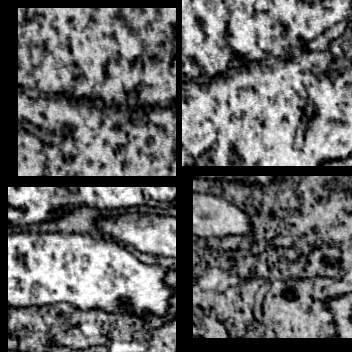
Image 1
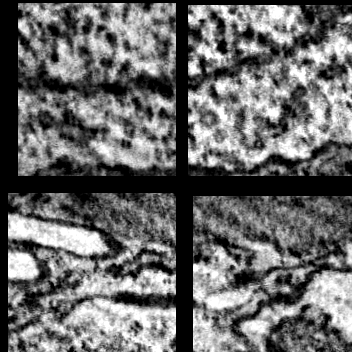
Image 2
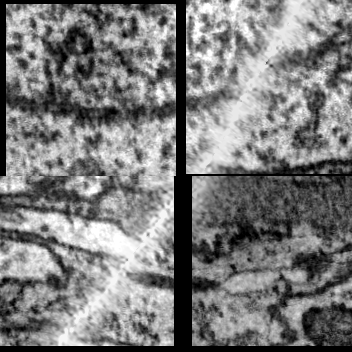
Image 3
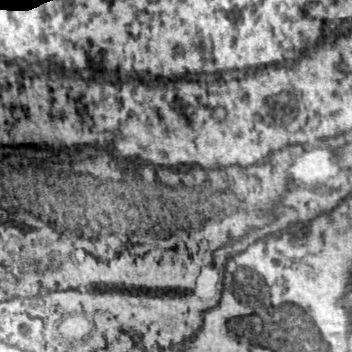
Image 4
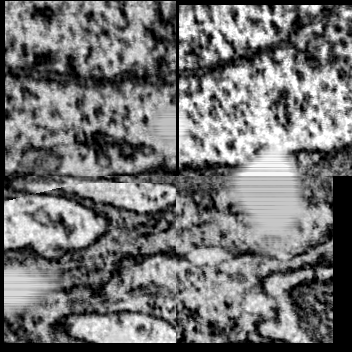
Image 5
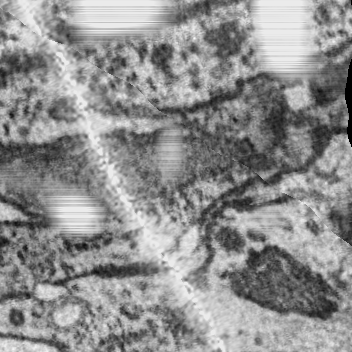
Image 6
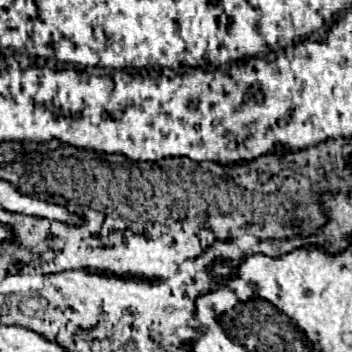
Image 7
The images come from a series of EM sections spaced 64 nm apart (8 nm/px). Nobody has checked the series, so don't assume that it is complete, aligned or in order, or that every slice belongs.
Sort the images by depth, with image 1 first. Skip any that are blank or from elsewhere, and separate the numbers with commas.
1, 5, 3, 2, 7, 6, 4

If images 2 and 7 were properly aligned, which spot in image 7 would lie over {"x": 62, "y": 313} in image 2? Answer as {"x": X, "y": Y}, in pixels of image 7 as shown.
{"x": 46, "y": 285}

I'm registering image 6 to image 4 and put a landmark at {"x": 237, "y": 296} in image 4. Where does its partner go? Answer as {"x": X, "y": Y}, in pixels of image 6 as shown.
{"x": 214, "y": 248}

